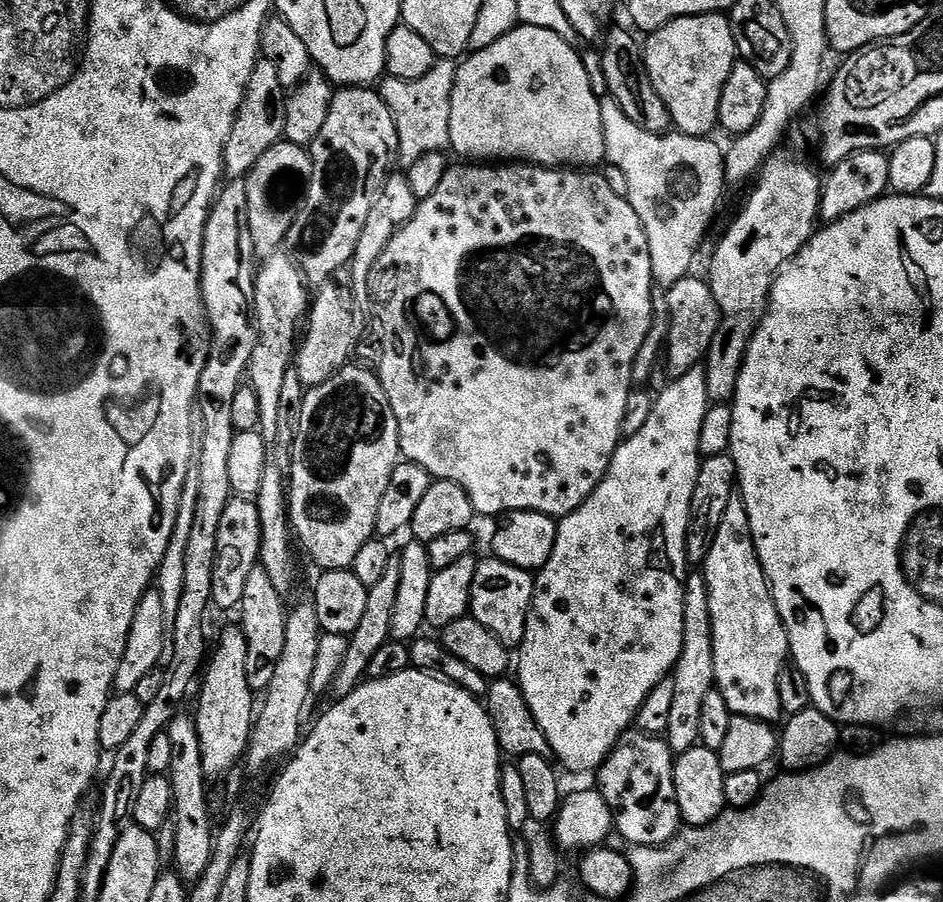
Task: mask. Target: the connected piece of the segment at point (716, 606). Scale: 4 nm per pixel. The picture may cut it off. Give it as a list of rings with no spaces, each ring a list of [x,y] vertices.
[[[739,494],[726,502],[722,522],[718,522],[704,556],[702,575],[708,588],[715,691],[726,698],[726,706],[734,716],[779,721],[778,674],[790,656],[788,635],[768,589],[750,534],[750,518]]]

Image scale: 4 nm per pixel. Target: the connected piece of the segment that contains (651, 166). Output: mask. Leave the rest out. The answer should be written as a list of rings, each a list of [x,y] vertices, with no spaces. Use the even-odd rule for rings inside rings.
[[[612,97],[601,99],[602,126],[604,132],[605,159],[622,170],[628,183],[628,200],[642,222],[650,249],[650,264],[653,283],[661,289],[672,288],[684,276],[691,273],[692,262],[700,240],[716,212],[718,202],[727,187],[723,147],[712,141],[711,137],[686,135],[684,133],[656,133],[635,126],[630,118],[623,114]]]

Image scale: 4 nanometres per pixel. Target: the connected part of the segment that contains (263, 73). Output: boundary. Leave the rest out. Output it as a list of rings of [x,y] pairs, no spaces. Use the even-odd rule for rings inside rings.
[[[260,58],[257,59],[254,70],[250,74],[240,109],[234,118],[234,126],[230,130],[230,138],[226,138],[223,175],[228,178],[246,177],[255,163],[272,146],[282,140],[283,134],[284,113],[278,70],[274,70],[274,62]]]

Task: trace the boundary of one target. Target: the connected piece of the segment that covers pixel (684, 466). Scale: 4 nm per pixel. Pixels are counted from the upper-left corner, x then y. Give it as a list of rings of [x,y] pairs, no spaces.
[[[697,366],[686,370],[686,374],[675,377],[664,389],[661,390],[660,396],[658,395],[653,399],[652,409],[650,410],[650,418],[646,418],[646,426],[642,426],[642,430],[638,430],[638,434],[627,437],[621,443],[620,447],[616,449],[616,453],[612,456],[612,461],[608,467],[606,475],[600,479],[600,484],[592,491],[591,494],[584,499],[584,504],[578,506],[573,510],[569,516],[563,517],[557,523],[556,526],[556,541],[554,542],[554,550],[550,554],[550,558],[544,564],[543,568],[539,569],[534,576],[534,587],[532,590],[532,605],[528,611],[528,617],[524,623],[524,635],[521,636],[518,645],[518,651],[520,651],[520,676],[518,675],[518,683],[520,689],[524,691],[524,697],[526,702],[530,706],[530,710],[534,714],[534,718],[538,722],[538,726],[542,730],[542,734],[546,734],[546,742],[552,747],[552,756],[557,761],[561,760],[566,767],[572,772],[588,772],[597,769],[600,764],[603,763],[605,757],[612,752],[612,747],[620,740],[621,736],[628,729],[633,727],[636,715],[642,702],[646,700],[649,694],[656,688],[658,683],[663,683],[665,678],[671,673],[672,669],[675,668],[678,658],[682,654],[682,638],[684,637],[684,581],[686,579],[686,571],[689,567],[688,562],[688,551],[686,550],[686,530],[688,529],[688,515],[690,514],[690,502],[692,501],[692,495],[694,494],[694,482],[698,478],[698,470],[700,469],[701,454],[700,447],[698,446],[698,434],[702,430],[702,418],[706,418],[710,407],[710,401],[708,399],[708,391],[706,390],[706,374],[704,373],[703,367]]]

